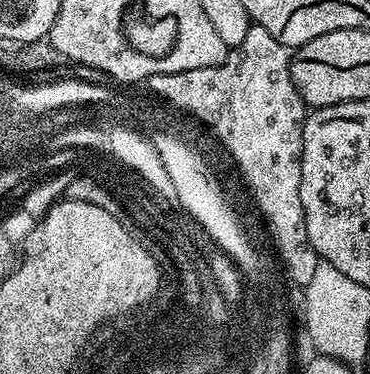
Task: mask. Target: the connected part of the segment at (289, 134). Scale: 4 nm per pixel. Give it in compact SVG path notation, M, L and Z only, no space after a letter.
M252 24L245 40L234 46L217 67L153 75L151 83L163 96L206 117L222 133L223 141L238 157L247 181L251 181L251 190L271 221L292 277L305 287L313 279L321 258L313 243L309 243L305 211L301 207L303 124L309 109L291 78L291 58L288 46L277 43L265 27Z

